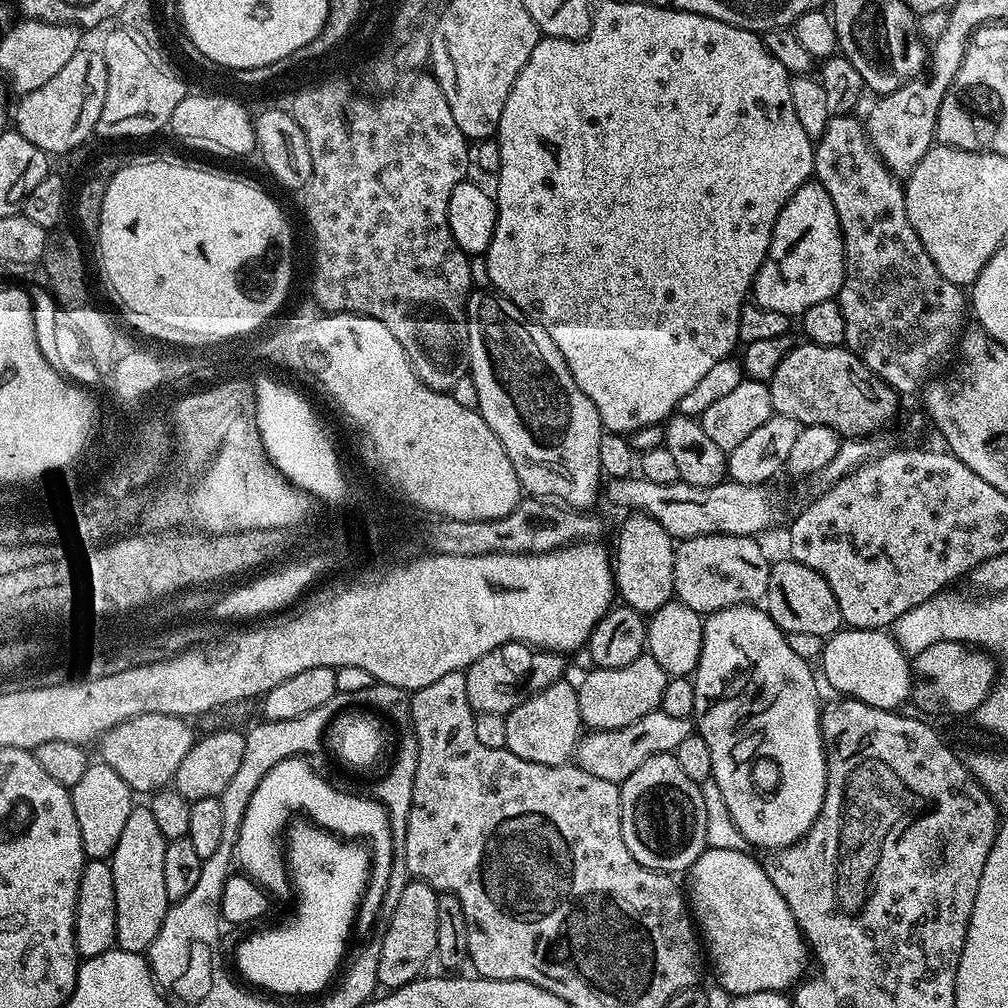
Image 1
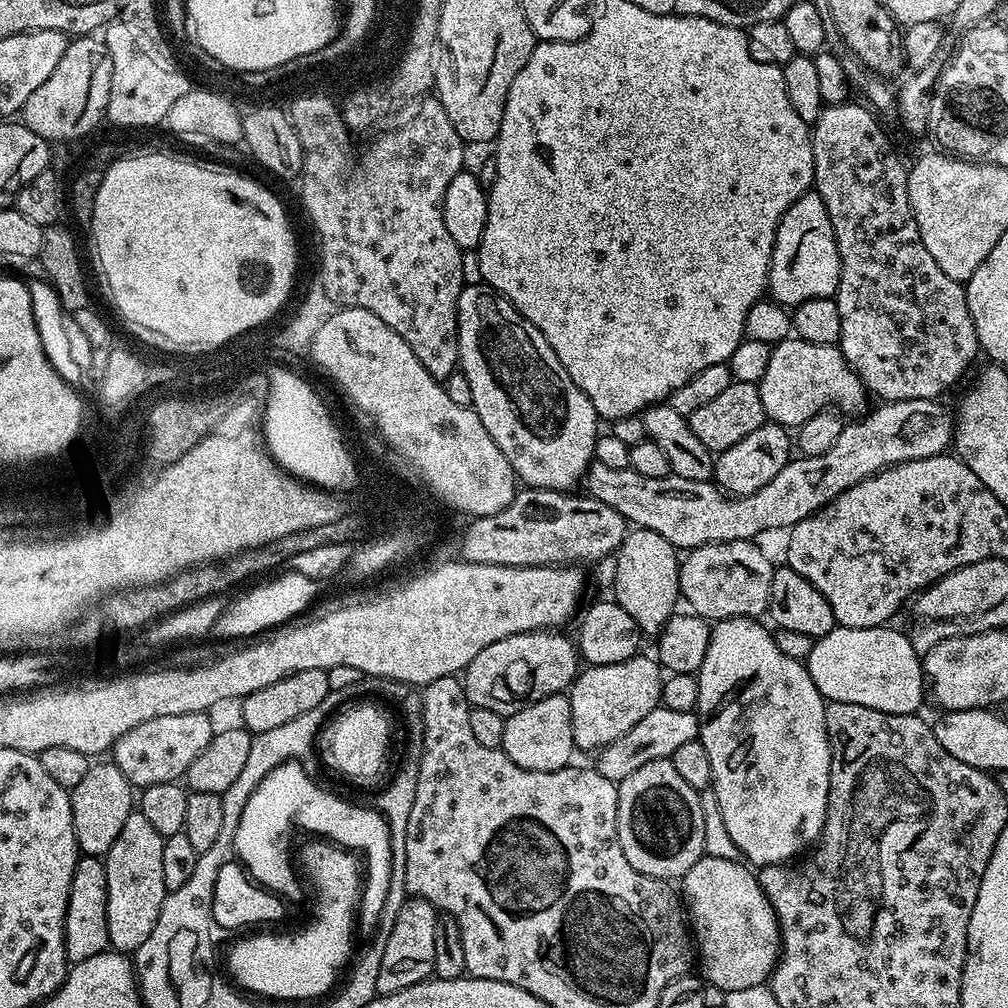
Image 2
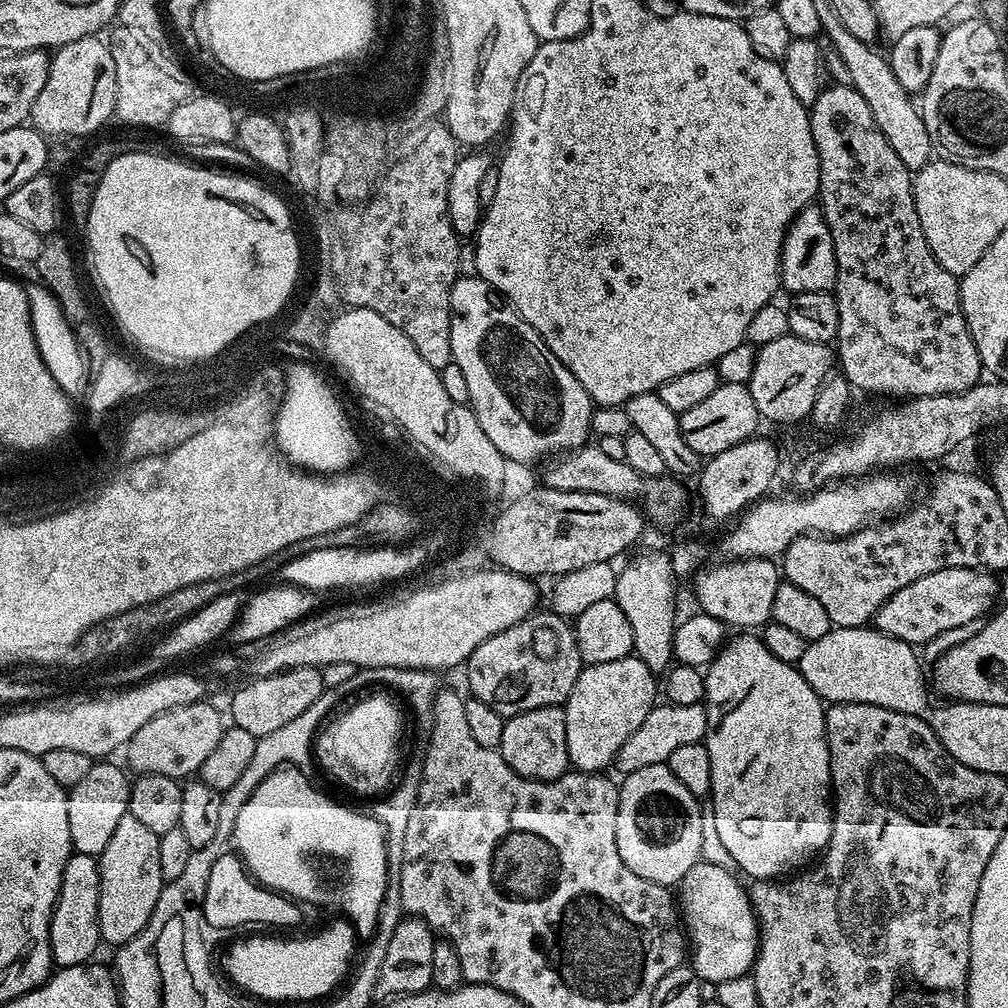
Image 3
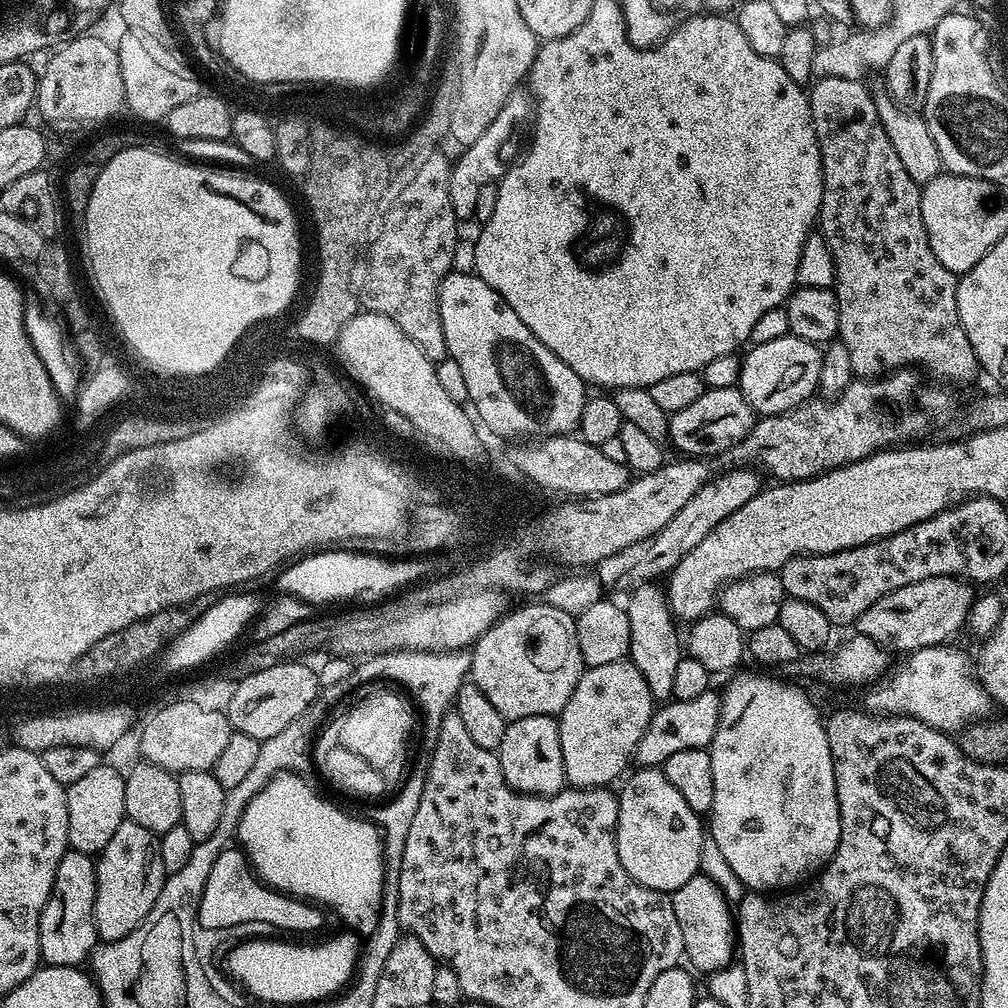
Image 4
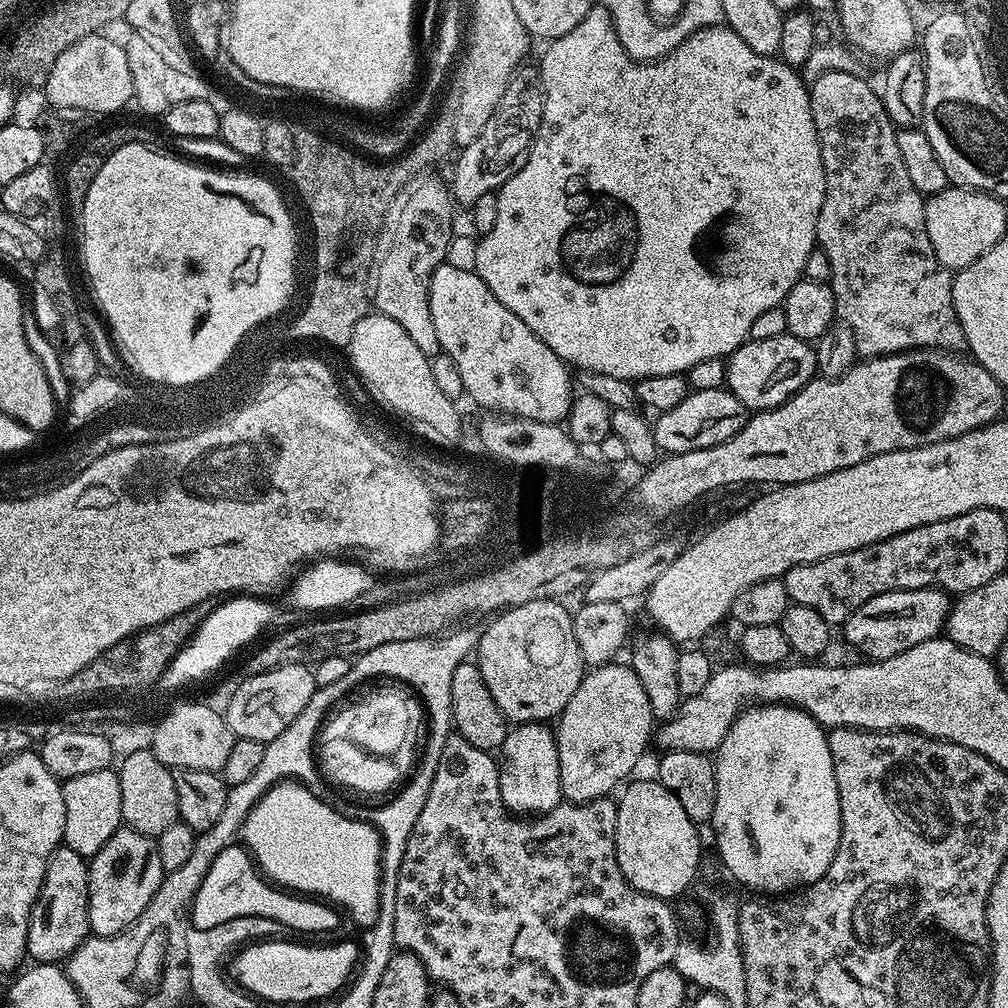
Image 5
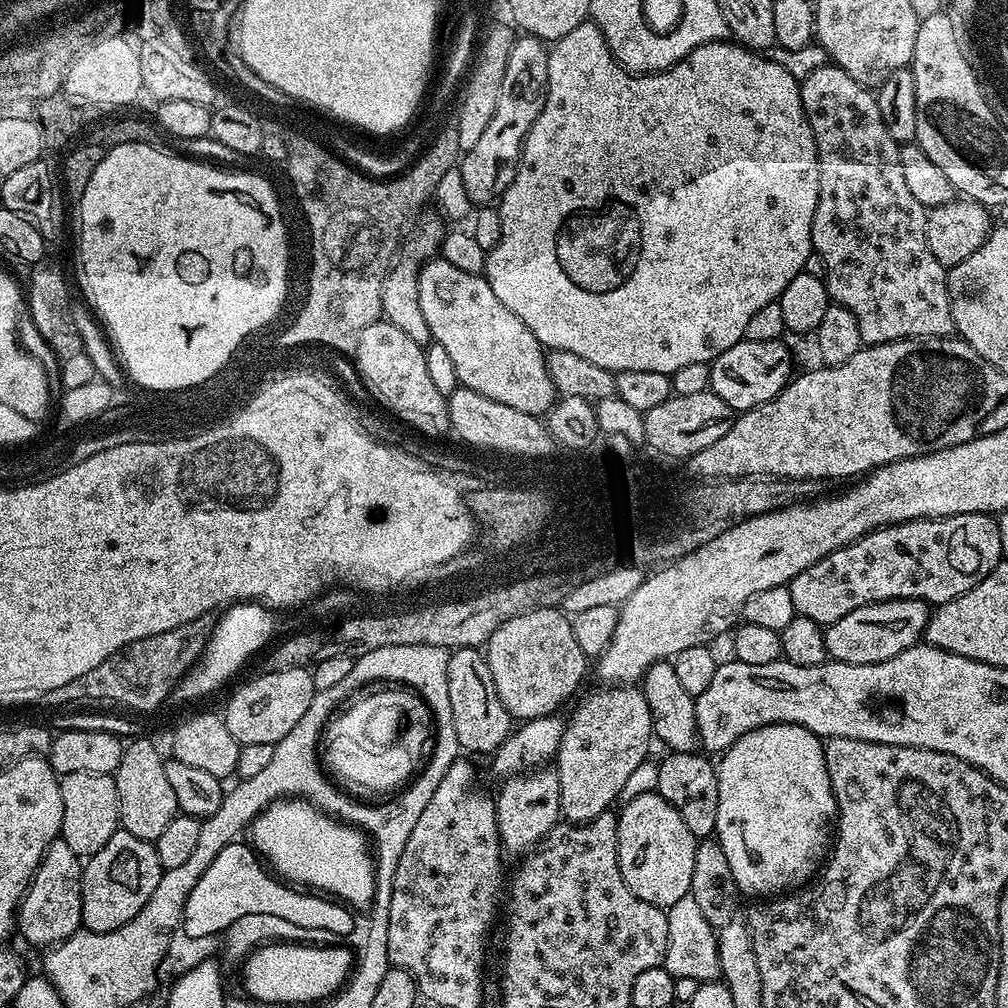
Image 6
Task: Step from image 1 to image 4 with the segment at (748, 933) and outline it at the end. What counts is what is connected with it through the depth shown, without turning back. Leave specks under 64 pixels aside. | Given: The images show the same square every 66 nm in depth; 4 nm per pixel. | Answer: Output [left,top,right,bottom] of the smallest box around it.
[670,874,734,974]

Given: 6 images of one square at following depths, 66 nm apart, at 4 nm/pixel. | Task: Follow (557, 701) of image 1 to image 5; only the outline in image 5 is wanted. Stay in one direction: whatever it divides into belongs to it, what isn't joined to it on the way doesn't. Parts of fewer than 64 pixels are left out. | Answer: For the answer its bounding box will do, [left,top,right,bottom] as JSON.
[499,723,564,814]

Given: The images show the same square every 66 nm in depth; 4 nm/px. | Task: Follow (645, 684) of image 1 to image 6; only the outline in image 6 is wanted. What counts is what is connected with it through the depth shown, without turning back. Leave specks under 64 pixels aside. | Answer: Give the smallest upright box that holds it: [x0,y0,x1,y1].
[554,686,654,824]

